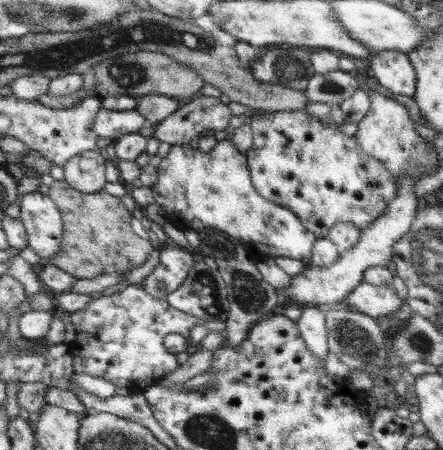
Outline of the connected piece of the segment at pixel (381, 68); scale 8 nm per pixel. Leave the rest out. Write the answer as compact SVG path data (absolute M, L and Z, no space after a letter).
M398 50L381 51L370 58L368 72L393 94L414 96L417 74L409 56Z

